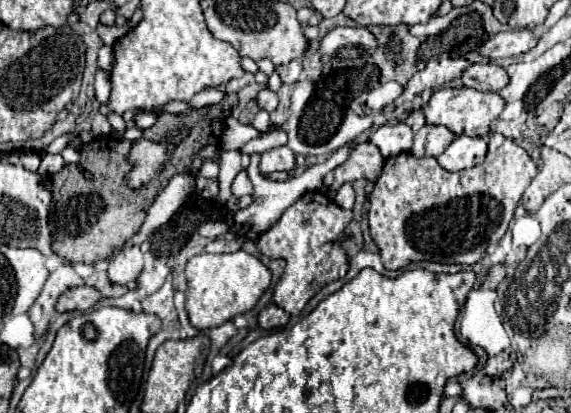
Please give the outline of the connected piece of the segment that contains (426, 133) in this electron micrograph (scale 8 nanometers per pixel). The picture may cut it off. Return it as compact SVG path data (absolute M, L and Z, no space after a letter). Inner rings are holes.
M424 125L416 135L410 153L414 157L438 157L452 141L454 133L442 125Z

